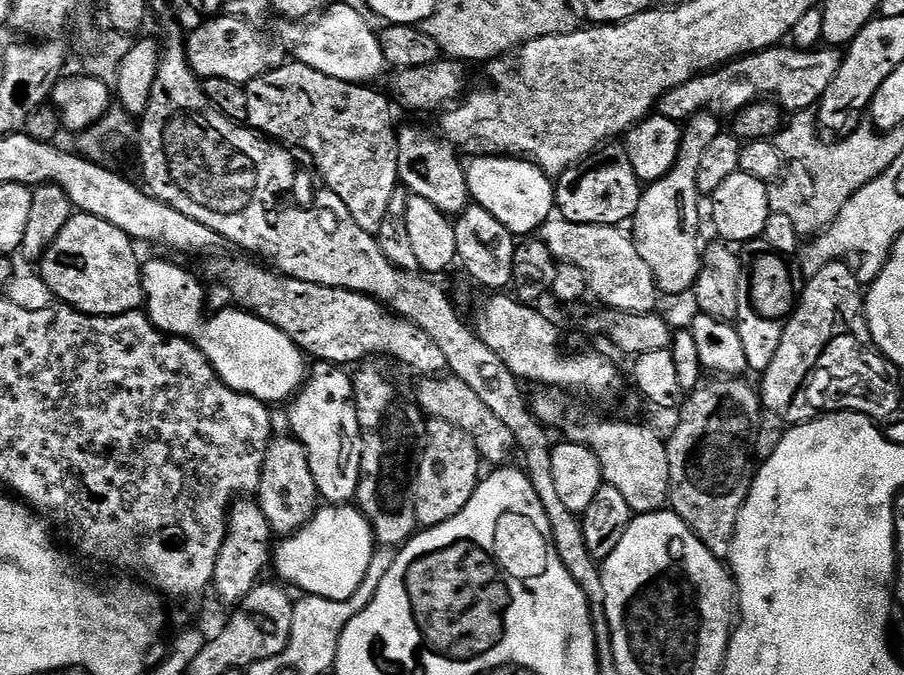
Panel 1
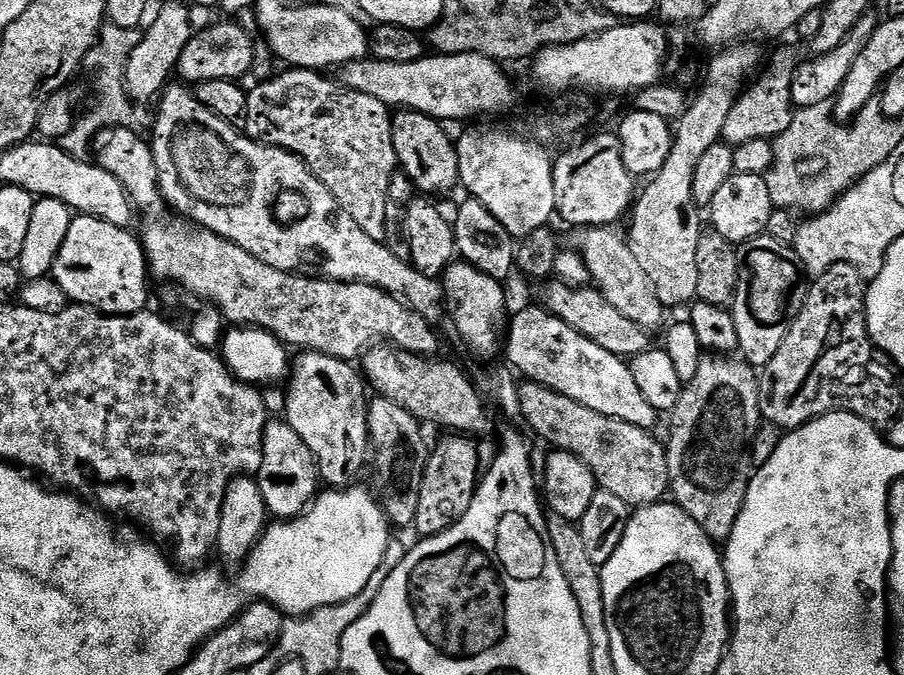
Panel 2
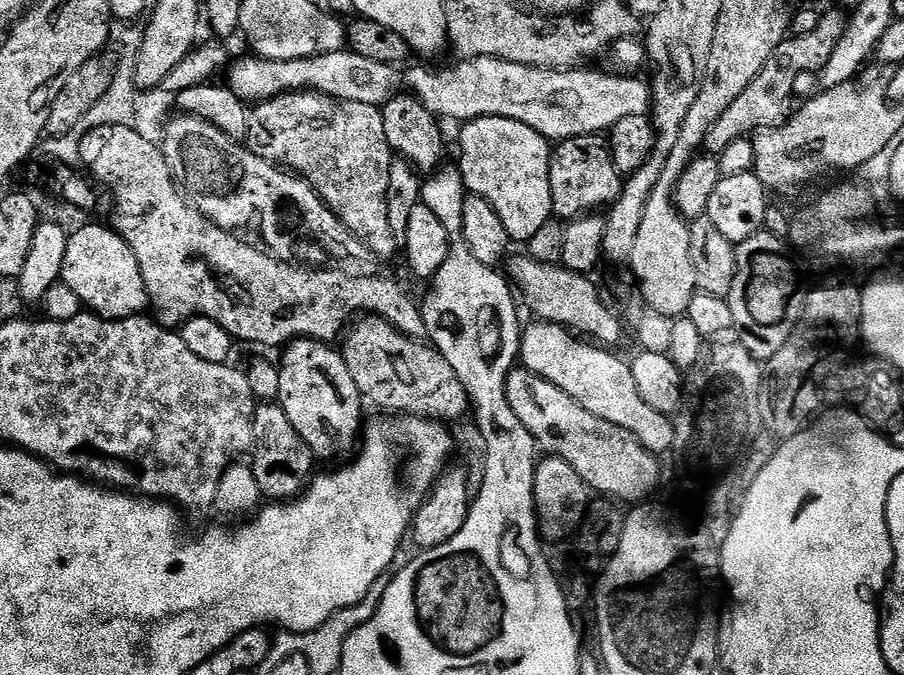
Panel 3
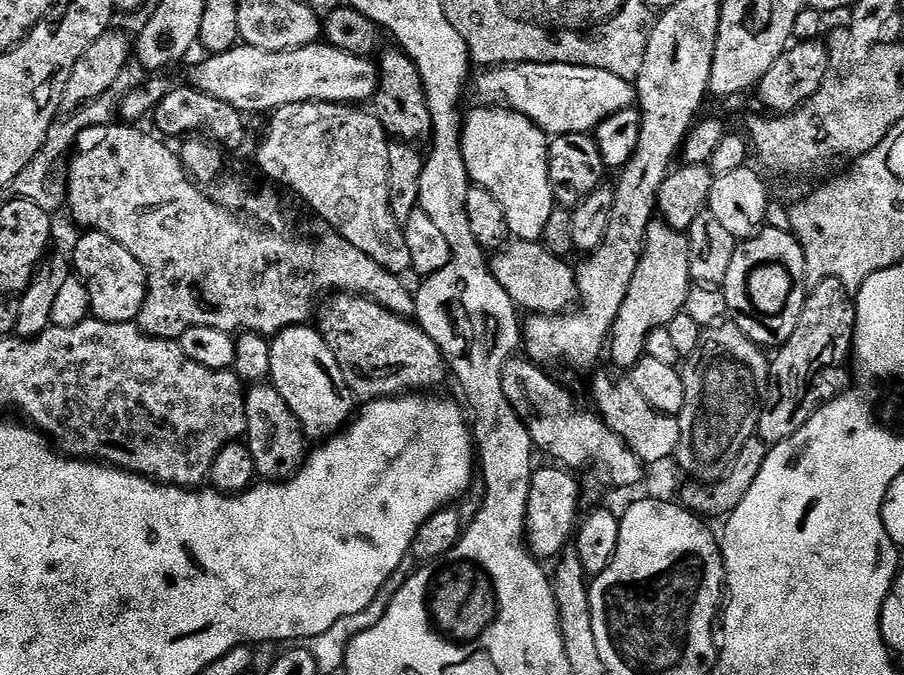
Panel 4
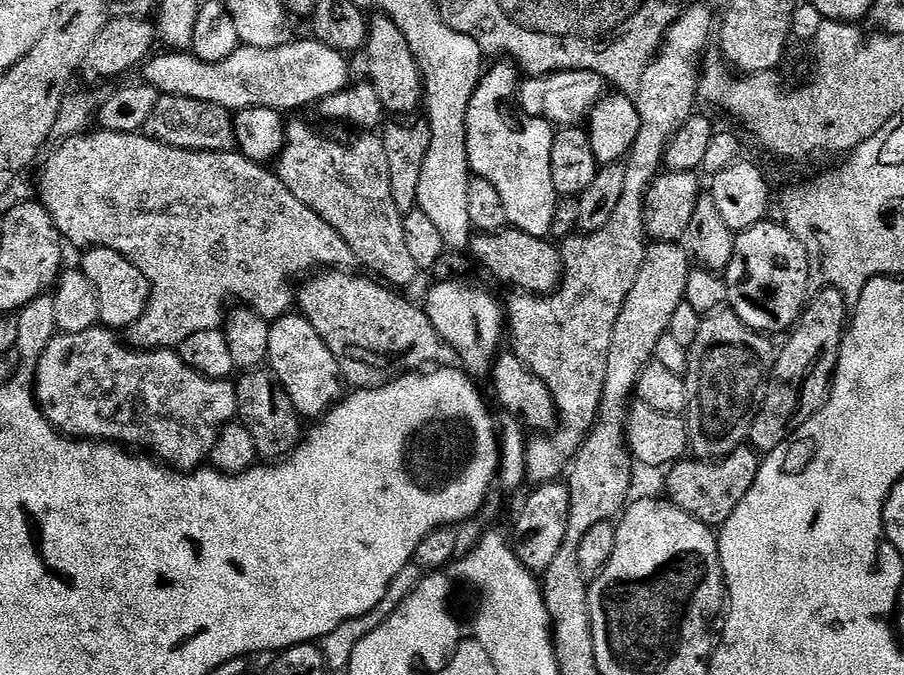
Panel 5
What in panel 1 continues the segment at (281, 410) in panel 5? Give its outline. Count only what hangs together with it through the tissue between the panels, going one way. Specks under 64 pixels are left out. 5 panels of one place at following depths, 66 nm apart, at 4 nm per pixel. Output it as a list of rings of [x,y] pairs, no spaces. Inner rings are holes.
[[[276,436],[269,444],[258,503],[262,514],[266,514],[266,522],[270,522],[273,533],[280,538],[293,536],[305,528],[321,507],[320,491],[316,489],[314,474],[310,472],[310,458],[295,436]]]

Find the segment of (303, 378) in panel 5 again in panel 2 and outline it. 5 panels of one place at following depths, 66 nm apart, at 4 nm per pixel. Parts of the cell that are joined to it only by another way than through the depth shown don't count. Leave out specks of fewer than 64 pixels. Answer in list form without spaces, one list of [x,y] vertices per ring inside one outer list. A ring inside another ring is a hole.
[[[304,350],[297,356],[300,357],[297,360],[295,357],[291,365],[286,387],[288,425],[298,430],[298,438],[310,446],[316,459],[316,471],[329,489],[355,485],[364,468],[364,459],[370,456],[365,377],[357,369],[356,373],[349,361],[330,358],[330,354]]]

